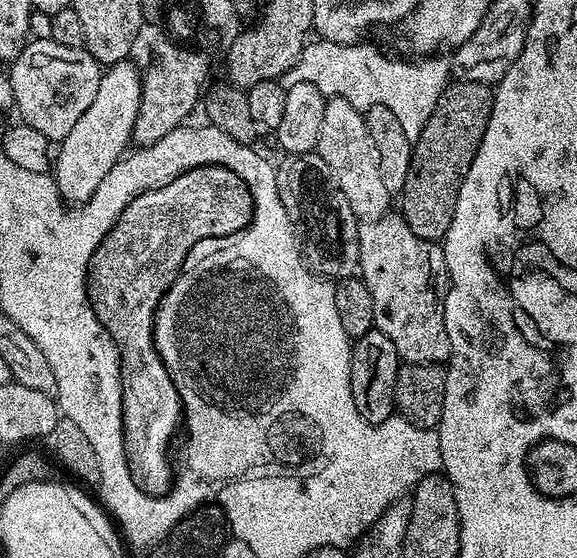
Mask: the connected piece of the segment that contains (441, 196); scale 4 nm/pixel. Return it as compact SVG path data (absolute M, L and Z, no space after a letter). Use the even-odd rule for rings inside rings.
M465 79L449 82L442 97L438 97L438 105L434 105L434 113L430 113L430 121L426 121L422 133L413 142L410 173L406 173L406 185L398 196L398 211L418 237L440 241L450 229L462 181L490 121L493 98L489 84Z

